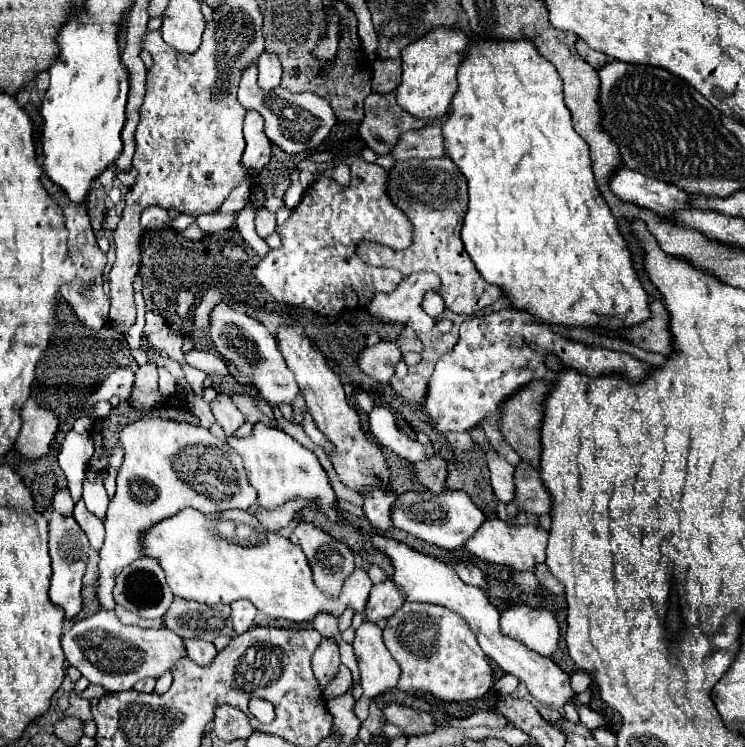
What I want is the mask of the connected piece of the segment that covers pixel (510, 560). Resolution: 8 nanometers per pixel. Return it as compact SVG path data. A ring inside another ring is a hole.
M501 519L485 521L475 535L465 544L467 553L489 563L499 563L513 567L517 571L531 571L537 563L545 561L545 547L547 547L547 531L535 525L509 525Z

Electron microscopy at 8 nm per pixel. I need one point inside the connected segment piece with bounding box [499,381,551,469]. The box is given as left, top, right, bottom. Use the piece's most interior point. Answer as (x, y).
(521, 414)

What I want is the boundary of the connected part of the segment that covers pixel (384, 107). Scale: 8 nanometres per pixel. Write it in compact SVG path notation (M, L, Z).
M371 93L365 99L365 117L359 125L359 135L377 155L387 155L399 135L409 129L425 127L429 121L419 121L407 115L395 101L395 93Z

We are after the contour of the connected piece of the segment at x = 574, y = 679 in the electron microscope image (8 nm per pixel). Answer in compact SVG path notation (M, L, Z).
M577 671L575 675L571 675L571 689L575 689L575 693L585 691L589 687L589 683L591 683L591 677L583 671Z

